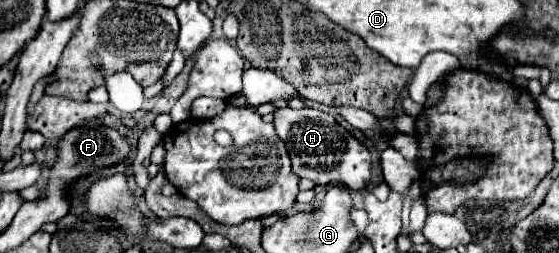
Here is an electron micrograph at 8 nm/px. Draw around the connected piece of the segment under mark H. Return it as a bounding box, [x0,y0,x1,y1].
[273,106,373,192]

